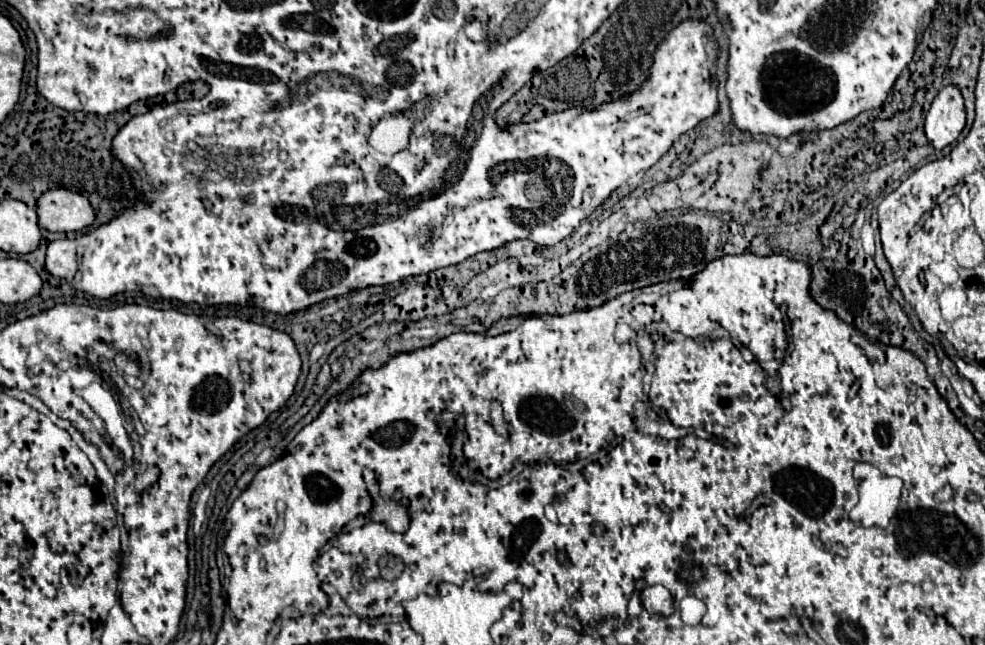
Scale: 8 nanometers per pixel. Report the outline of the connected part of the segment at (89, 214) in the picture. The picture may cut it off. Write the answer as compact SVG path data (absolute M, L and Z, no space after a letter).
M52 189L36 201L38 225L54 233L82 231L94 221L94 209L86 197L68 189Z

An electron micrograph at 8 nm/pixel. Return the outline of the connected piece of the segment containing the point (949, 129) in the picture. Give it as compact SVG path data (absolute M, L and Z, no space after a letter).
M946 85L934 97L926 113L926 137L936 149L944 149L958 139L966 125L964 97L958 85Z

